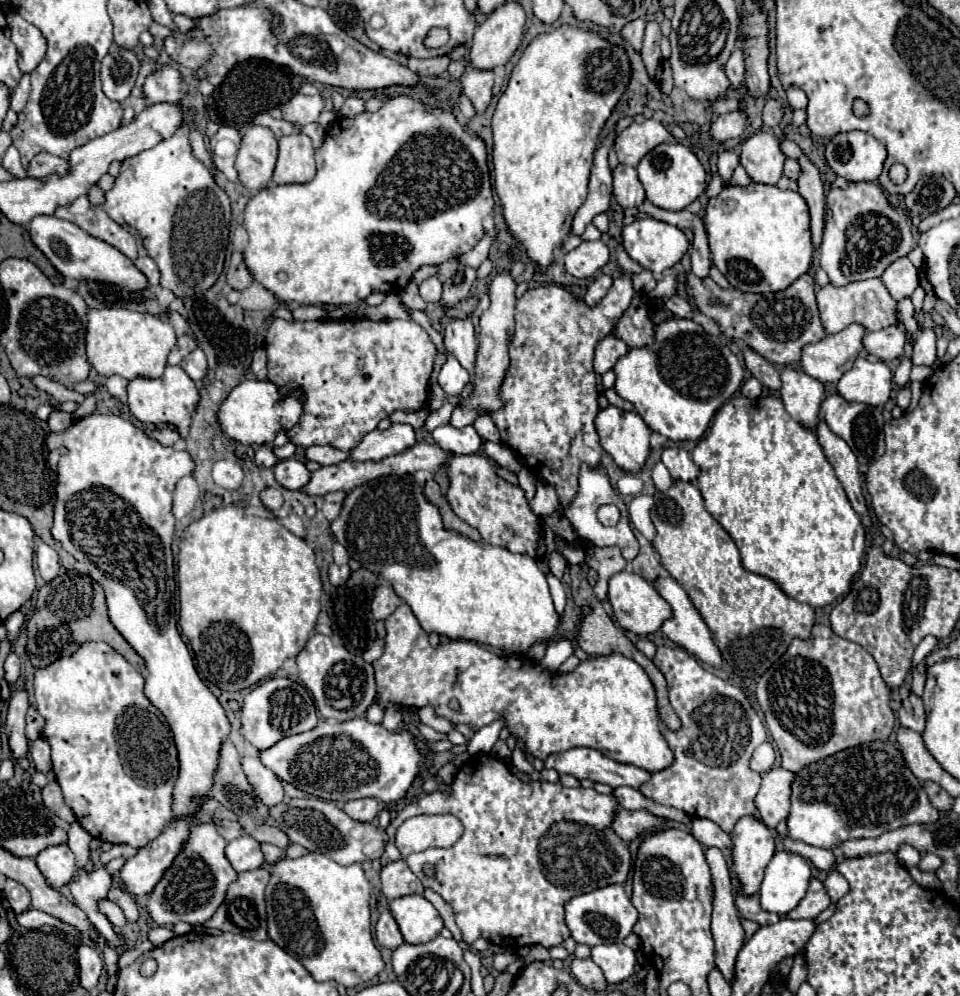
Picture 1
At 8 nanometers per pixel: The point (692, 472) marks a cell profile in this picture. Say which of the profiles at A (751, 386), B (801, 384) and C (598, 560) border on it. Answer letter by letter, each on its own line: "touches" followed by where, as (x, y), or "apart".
A: apart
B: apart
C: apart

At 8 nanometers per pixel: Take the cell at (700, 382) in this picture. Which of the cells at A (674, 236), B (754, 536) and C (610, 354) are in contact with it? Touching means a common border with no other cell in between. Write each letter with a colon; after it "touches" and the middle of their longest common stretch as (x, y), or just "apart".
A: apart
B: touches (713, 417)
C: touches (619, 359)

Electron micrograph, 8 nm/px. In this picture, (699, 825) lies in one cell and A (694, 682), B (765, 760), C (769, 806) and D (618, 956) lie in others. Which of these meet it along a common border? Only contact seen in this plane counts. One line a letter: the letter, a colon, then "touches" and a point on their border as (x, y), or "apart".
A: touches (713, 822)
B: apart
C: apart
D: apart

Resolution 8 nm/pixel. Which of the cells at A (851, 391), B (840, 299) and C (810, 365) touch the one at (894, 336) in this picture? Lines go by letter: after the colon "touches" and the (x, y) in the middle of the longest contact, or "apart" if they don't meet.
A: touches (883, 360)
B: touches (882, 328)
C: touches (862, 340)

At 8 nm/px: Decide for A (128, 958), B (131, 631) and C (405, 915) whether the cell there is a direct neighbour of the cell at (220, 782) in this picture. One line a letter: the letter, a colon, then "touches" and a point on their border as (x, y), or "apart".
A: apart
B: touches (216, 766)
C: apart

